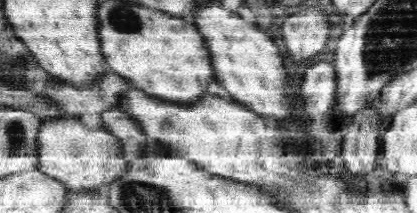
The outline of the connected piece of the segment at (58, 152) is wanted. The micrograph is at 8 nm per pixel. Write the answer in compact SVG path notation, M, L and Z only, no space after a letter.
M45 118L37 137L39 171L60 179L76 193L87 193L103 186L111 186L128 173L131 160L124 155L120 136L107 127L87 129L78 118Z

